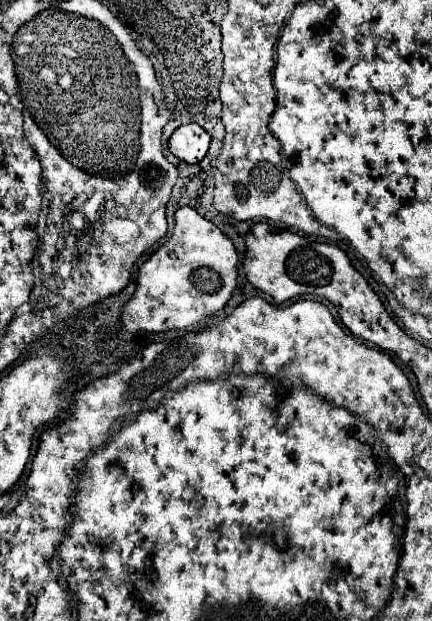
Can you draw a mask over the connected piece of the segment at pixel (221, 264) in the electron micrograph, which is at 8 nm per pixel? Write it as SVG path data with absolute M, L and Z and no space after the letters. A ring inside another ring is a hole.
M180 207L174 215L170 239L150 255L138 271L138 287L126 303L122 325L126 331L172 331L198 329L208 317L222 311L236 289L238 253L234 243L192 207Z

